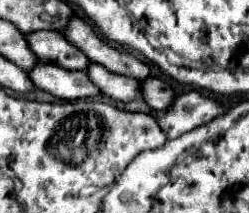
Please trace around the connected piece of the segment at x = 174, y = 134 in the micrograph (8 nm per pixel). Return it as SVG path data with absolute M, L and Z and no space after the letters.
M185 92L181 96L175 96L173 104L161 112L157 122L167 138L179 138L185 132L211 122L223 112L225 108L215 100L205 98L197 92Z

